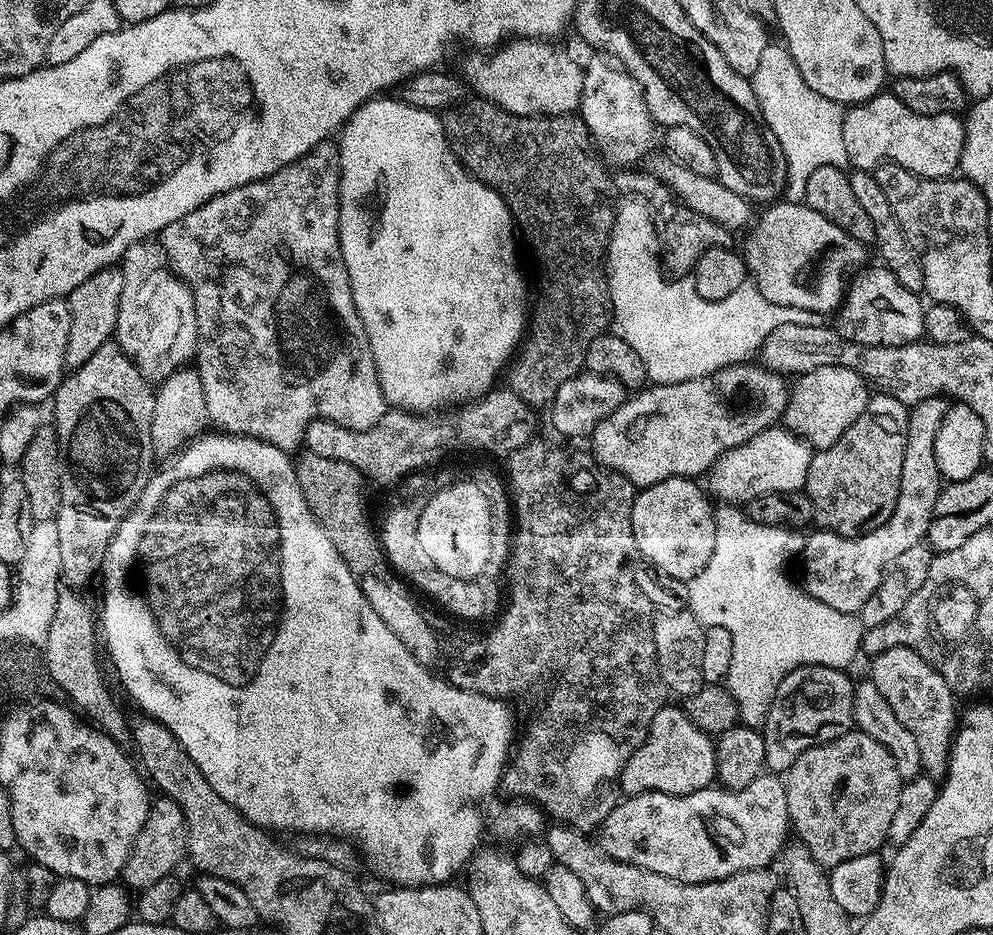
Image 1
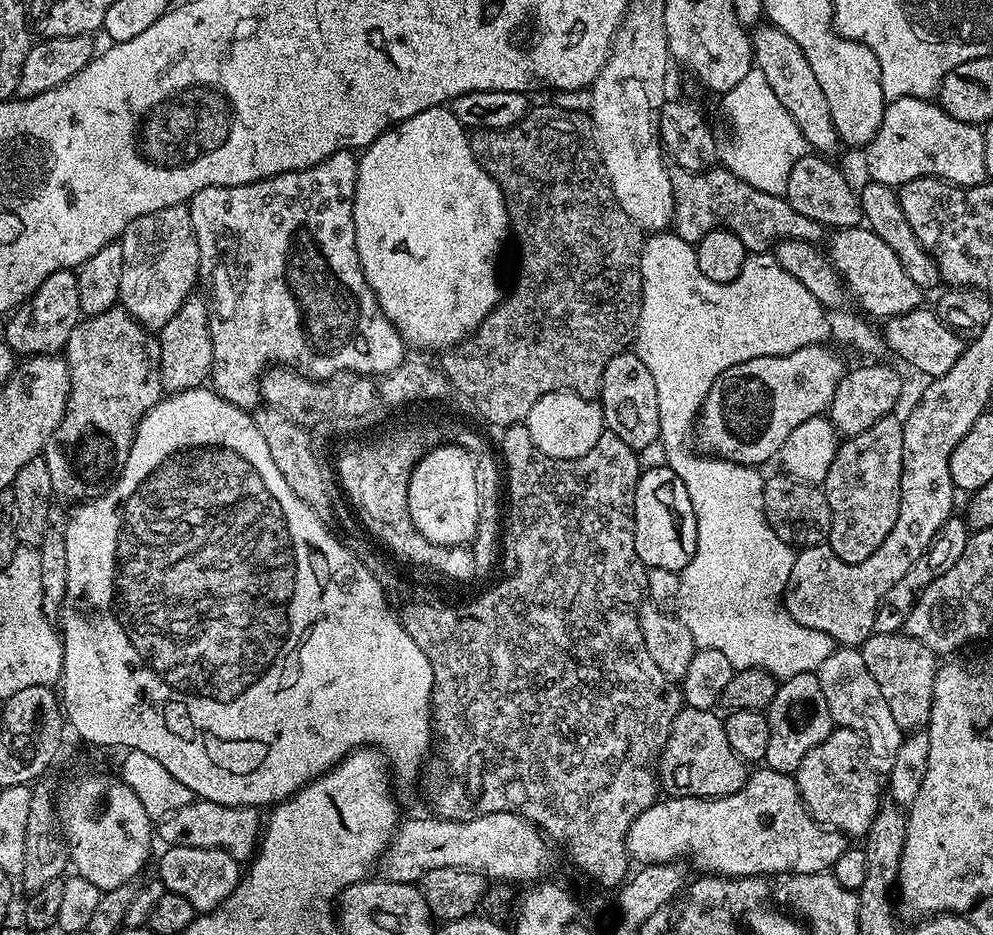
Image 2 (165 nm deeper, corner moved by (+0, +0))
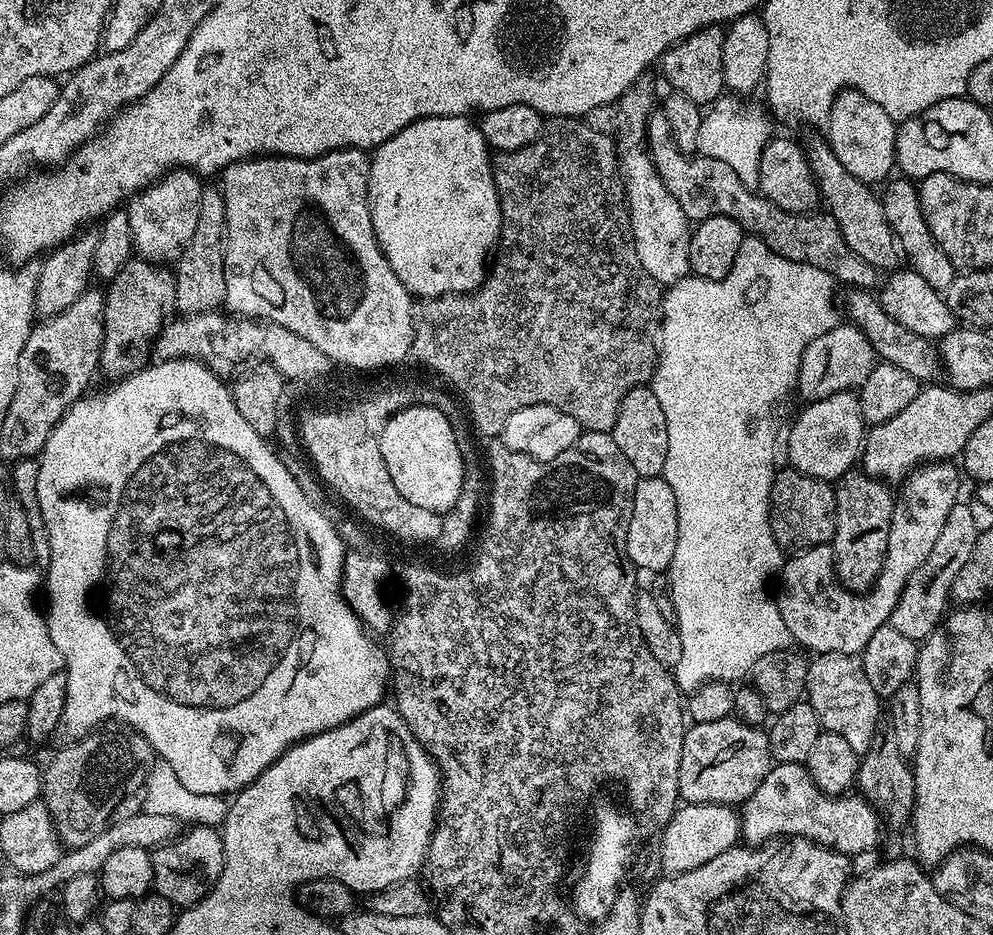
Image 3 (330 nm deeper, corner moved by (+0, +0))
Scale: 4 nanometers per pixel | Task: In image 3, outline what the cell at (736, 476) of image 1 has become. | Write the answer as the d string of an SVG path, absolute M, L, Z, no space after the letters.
M855 391L835 392L803 406L800 417L788 432L787 463L819 480L839 481L841 476L857 467L862 456L866 421L860 409L860 397Z

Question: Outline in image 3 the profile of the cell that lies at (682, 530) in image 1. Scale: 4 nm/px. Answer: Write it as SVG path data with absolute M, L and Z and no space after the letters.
M663 475L646 476L636 481L636 493L630 514L630 526L626 534L626 550L637 569L650 572L649 574L664 574L671 569L674 550L678 542L678 510L674 490L664 481Z

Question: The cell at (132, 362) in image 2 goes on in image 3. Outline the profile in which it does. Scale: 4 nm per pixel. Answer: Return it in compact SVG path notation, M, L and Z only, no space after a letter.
M133 258L125 262L122 270L118 270L118 274L114 274L114 278L107 281L104 292L104 341L100 347L99 371L108 376L116 376L112 378L123 378L140 371L149 363L153 341L175 312L176 278L173 269L143 258Z

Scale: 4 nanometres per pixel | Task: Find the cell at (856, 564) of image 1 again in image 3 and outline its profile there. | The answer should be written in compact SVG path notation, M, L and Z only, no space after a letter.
M947 460L925 462L903 481L901 488L904 489L898 492L892 506L890 542L884 565L869 592L861 594L843 588L836 579L836 556L831 544L814 546L785 559L778 573L780 593L777 596L775 593L774 603L782 614L782 622L786 622L786 630L790 630L793 641L801 649L812 654L837 652L855 656L863 653L866 642L870 642L870 634L888 623L910 574L926 562L946 517L961 499L962 472L954 465Z

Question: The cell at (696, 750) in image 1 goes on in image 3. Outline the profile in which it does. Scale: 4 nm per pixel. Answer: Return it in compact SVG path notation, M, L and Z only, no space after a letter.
M727 716L718 722L692 724L684 733L682 742L682 762L678 774L680 799L684 804L731 804L743 805L745 800L762 786L766 774L774 766L772 747L767 731L763 727L743 724L742 721Z

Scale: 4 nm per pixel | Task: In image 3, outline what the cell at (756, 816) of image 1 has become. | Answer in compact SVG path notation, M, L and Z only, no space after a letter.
M777 763L768 771L766 778L762 782L762 786L758 786L758 790L754 790L754 794L750 794L750 798L745 800L742 807L739 809L740 814L740 831L743 839L747 841L749 845L759 846L766 844L770 840L777 838L791 838L793 836L801 836L803 840L814 840L817 844L825 844L827 848L834 848L838 852L843 852L845 856L851 858L854 854L862 854L862 850L870 850L876 848L879 845L880 840L880 828L882 829L882 821L879 812L864 799L863 795L845 794L839 798L835 796L828 796L822 790L818 790L818 786L812 781L812 776L809 774L807 767L804 764L782 764Z

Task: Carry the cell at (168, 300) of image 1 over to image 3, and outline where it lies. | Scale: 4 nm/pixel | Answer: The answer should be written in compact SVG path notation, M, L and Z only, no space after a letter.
M173 170L131 197L126 211L133 249L145 260L175 261L180 249L190 242L190 234L194 234L194 225L198 223L198 202L202 202L204 189L205 185L197 173Z

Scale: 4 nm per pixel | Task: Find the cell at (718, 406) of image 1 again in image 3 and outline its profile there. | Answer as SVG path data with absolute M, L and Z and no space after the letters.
M841 322L834 330L818 334L802 354L800 373L796 379L796 388L805 397L805 401L821 400L835 392L859 390L870 378L870 370L878 363L876 352L863 333L861 327L852 322Z

